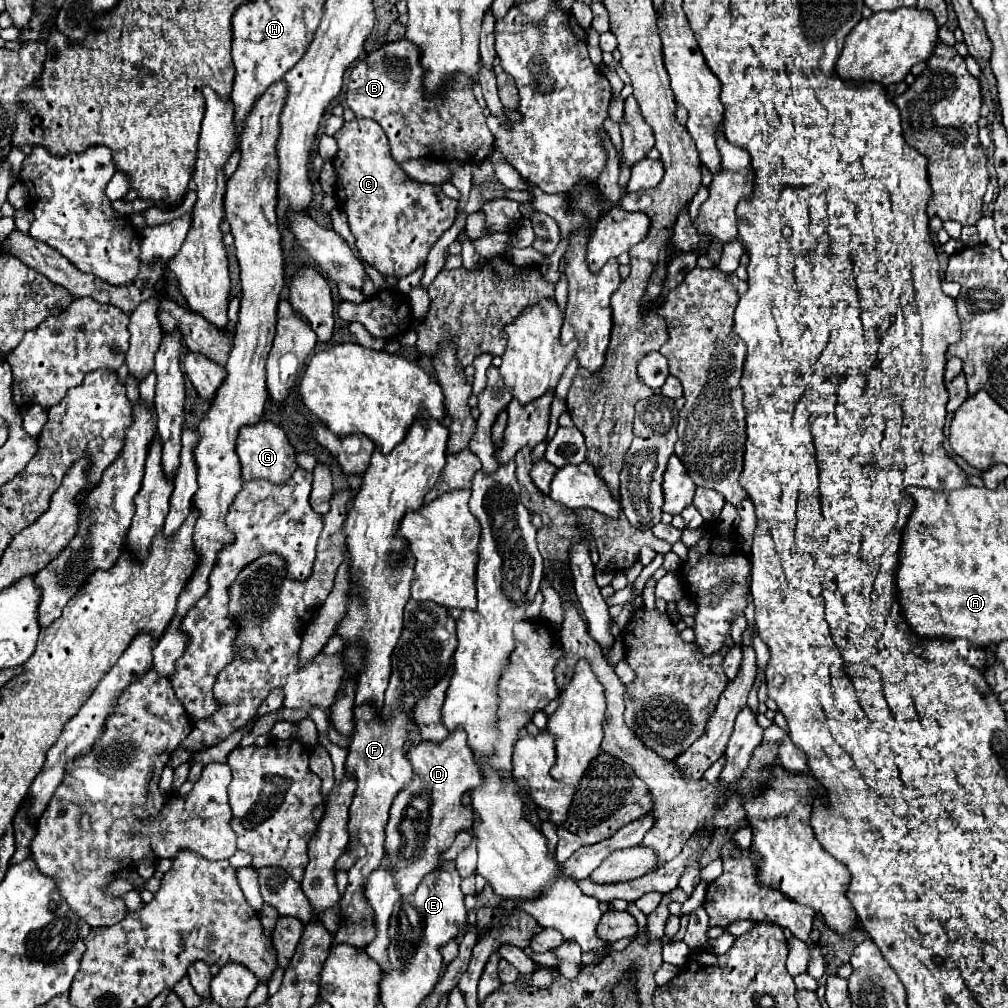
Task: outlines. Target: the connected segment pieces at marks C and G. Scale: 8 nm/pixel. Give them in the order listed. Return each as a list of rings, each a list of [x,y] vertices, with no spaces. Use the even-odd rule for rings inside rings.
[[[346,121],[334,139],[338,141],[338,153],[334,157],[338,175],[334,187],[336,203],[348,215],[350,233],[356,239],[360,257],[382,275],[396,279],[410,275],[426,263],[432,245],[452,227],[458,201],[446,197],[438,185],[426,185],[406,177],[392,159],[386,133],[376,121]]]
[[[260,421],[256,425],[242,427],[238,441],[236,441],[236,453],[242,463],[242,479],[244,481],[268,479],[274,485],[284,485],[286,481],[290,481],[292,473],[300,467],[296,461],[296,453],[286,439],[286,433],[272,421]]]

